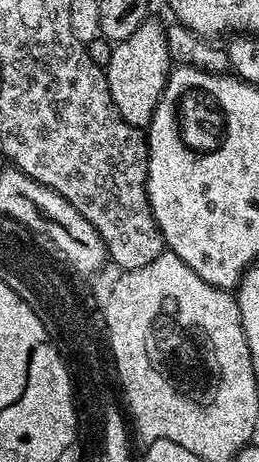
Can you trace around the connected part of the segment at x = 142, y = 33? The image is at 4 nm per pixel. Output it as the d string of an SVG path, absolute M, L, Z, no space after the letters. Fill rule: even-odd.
M148 18L129 34L129 38L118 41L115 48L105 60L107 89L125 122L140 130L151 123L157 102L163 88L167 85L168 75L173 67L170 51L167 49L168 29L165 24L154 18Z

